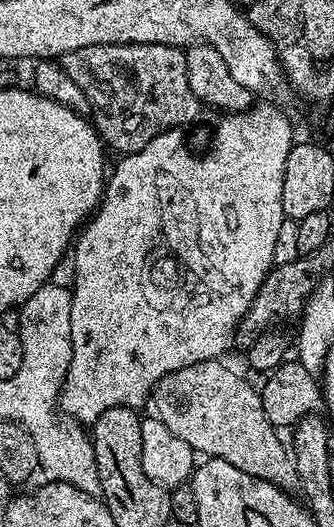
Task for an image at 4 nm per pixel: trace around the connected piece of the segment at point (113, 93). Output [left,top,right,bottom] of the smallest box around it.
[59,45,203,155]

